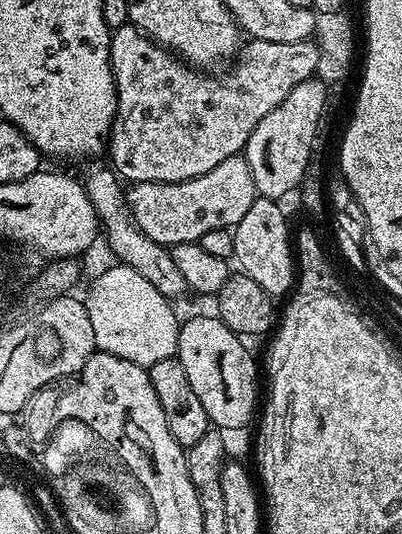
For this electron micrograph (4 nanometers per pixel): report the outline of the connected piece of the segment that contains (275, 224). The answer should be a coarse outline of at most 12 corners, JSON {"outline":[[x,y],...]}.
{"outline":[[256,197],[232,230],[239,273],[273,296],[297,281],[279,201]]}

